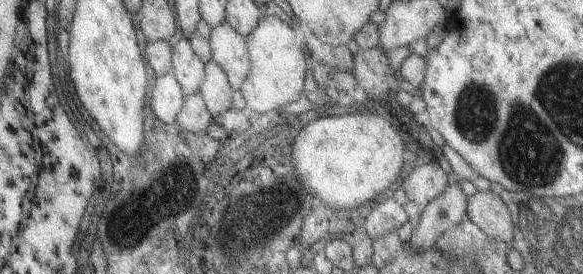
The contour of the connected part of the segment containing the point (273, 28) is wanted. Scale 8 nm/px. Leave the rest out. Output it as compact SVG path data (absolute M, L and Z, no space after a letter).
M276 16L259 19L254 29L243 37L247 49L249 67L239 92L246 106L255 112L265 112L296 101L302 93L306 64L304 53L294 41L292 26L280 21Z

